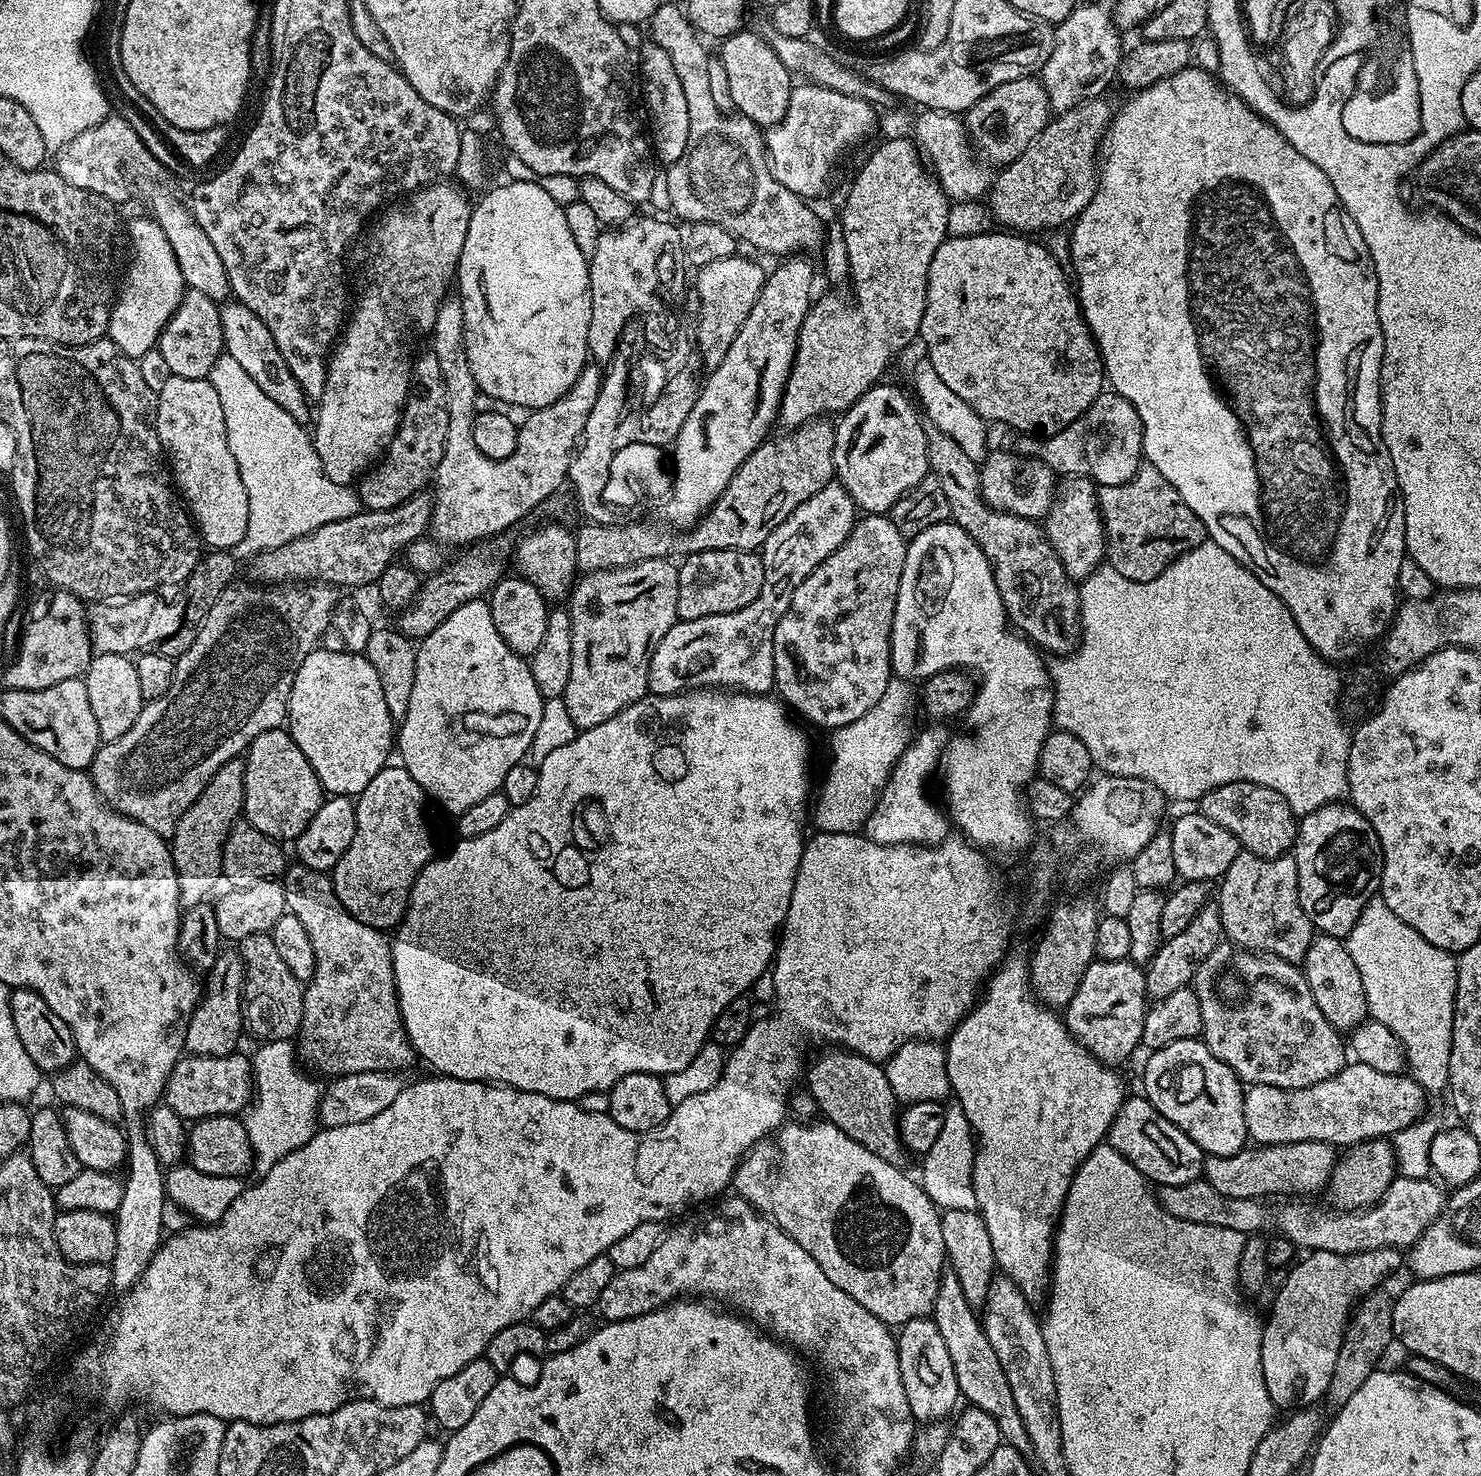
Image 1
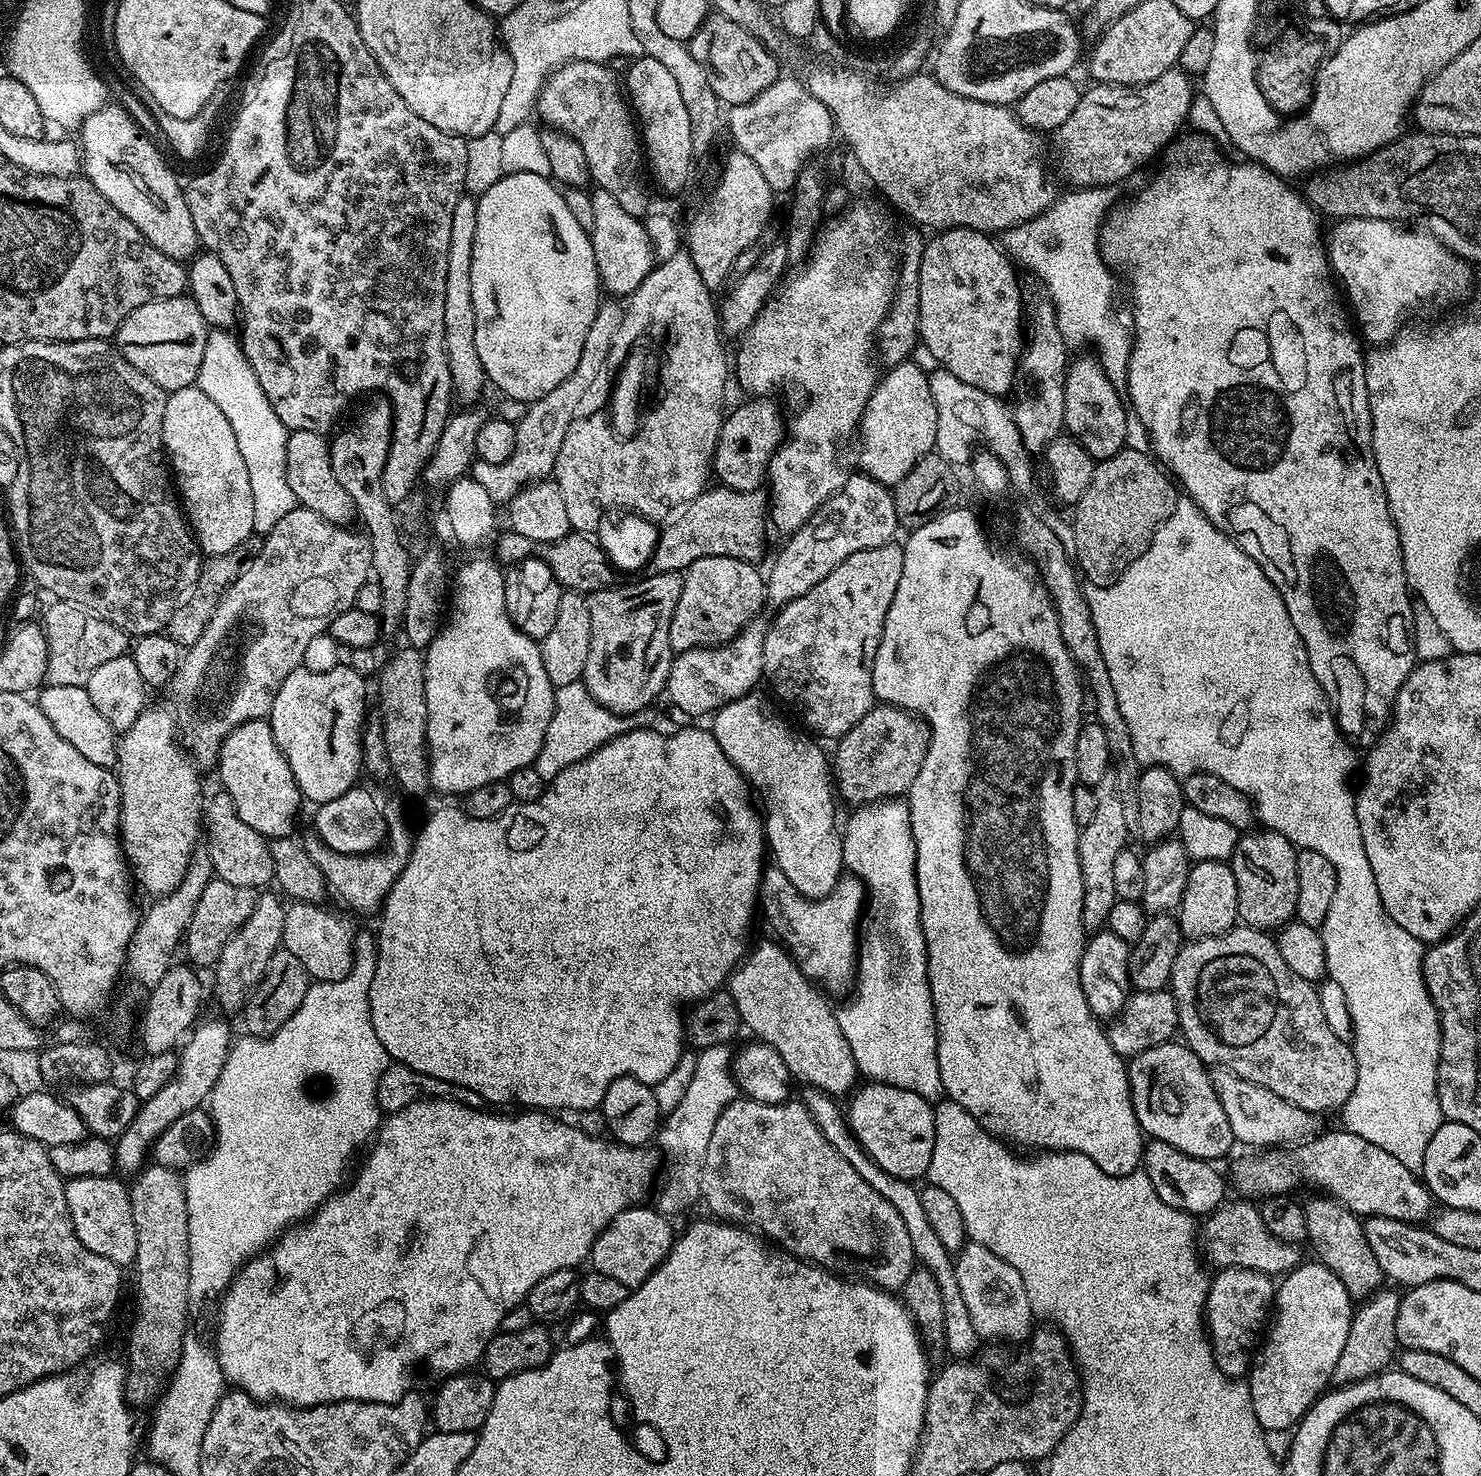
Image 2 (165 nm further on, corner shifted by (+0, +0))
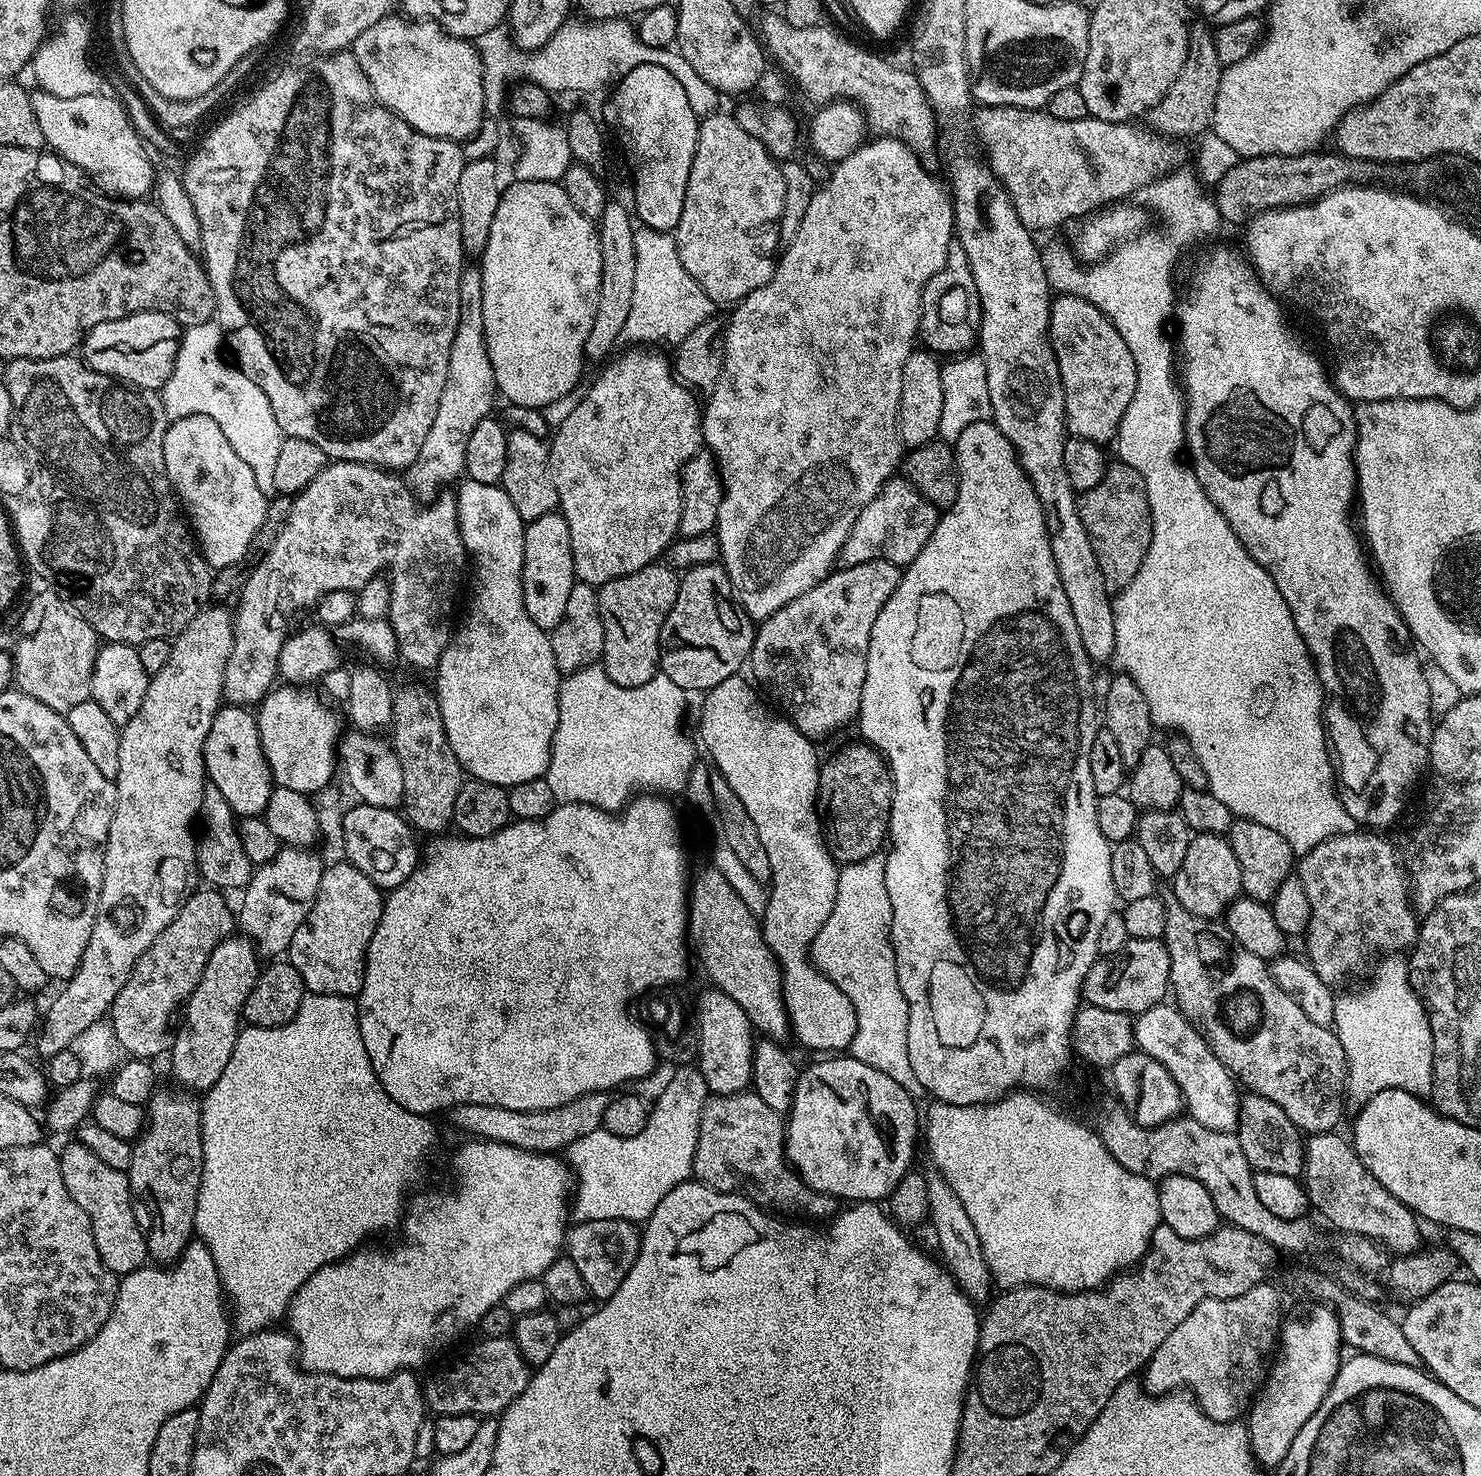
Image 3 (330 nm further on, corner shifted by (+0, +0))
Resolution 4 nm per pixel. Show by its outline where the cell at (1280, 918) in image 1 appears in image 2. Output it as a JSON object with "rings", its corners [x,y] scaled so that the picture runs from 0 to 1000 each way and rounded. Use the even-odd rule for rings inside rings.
{"rings":[[[858,562],[848,563],[838,566],[831,583],[833,598],[836,598],[837,623],[843,629],[864,630],[875,621],[876,575],[866,565]]]}

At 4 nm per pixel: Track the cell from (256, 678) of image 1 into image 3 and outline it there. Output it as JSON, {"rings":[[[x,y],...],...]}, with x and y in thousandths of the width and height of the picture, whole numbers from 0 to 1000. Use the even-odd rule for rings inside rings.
{"rings":[[[228,312],[221,313],[221,315],[217,318],[214,322],[211,322],[208,327],[205,329],[203,333],[199,334],[198,341],[194,344],[194,350],[190,356],[190,359],[188,362],[188,364],[185,367],[185,370],[182,370],[182,373],[177,379],[171,384],[169,392],[166,394],[166,397],[161,402],[162,410],[158,412],[158,438],[155,440],[155,446],[153,449],[153,457],[151,457],[151,474],[157,478],[173,478],[176,475],[184,468],[188,461],[186,455],[186,449],[188,449],[188,443],[190,440],[193,433],[193,428],[192,428],[192,417],[194,417],[197,415],[197,412],[208,412],[215,409],[217,404],[221,401],[230,399],[236,399],[242,400],[247,394],[252,392],[262,386],[262,394],[264,397],[264,413],[262,419],[265,422],[265,426],[267,432],[269,432],[269,439],[271,447],[275,450],[279,450],[281,453],[294,453],[297,444],[300,442],[301,438],[305,432],[307,421],[305,420],[307,417],[307,411],[308,409],[308,404],[312,394],[312,389],[313,383],[315,384],[316,376],[314,373],[314,369],[312,367],[312,362],[311,361],[311,349],[309,348],[309,343],[308,342],[307,335],[305,333],[298,333],[293,339],[290,341],[284,341],[279,335],[275,331],[275,328],[272,322],[268,321],[267,319],[261,317],[255,317],[253,314],[242,314],[238,312]]]}

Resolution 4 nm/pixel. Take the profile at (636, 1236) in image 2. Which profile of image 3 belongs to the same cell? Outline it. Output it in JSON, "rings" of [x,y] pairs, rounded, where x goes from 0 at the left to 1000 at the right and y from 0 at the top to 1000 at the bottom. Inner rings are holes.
{"rings":[[[393,827],[383,833],[382,850],[390,858],[400,881],[411,881],[420,871],[420,866],[425,863],[425,858],[428,858],[432,849],[433,837],[433,833],[425,827]]]}

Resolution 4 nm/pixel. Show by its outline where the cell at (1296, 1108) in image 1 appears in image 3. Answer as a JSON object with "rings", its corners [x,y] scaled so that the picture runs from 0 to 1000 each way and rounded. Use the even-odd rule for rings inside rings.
{"rings":[[[787,679],[785,680],[780,680],[777,684],[769,686],[766,691],[766,707],[769,712],[774,713],[777,717],[779,717],[789,726],[790,730],[797,736],[797,742],[799,743],[799,751],[804,758],[808,759],[812,763],[814,763],[814,766],[834,768],[837,760],[837,745],[839,743],[837,740],[835,741],[835,737],[836,738],[835,732],[833,731],[832,727],[829,726],[828,722],[818,713],[818,709],[816,708],[816,705],[814,705],[812,701],[809,699],[808,694],[806,694],[804,691],[801,691],[801,690],[797,686],[796,683],[792,682],[791,680]]]}

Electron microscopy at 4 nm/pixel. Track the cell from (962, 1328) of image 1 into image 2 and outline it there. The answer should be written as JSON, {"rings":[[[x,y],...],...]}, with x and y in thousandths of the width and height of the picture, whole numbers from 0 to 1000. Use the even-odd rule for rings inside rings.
{"rings":[[[544,736],[542,739],[543,751],[547,755],[547,757],[552,763],[552,766],[555,766],[555,771],[558,771],[558,774],[560,774],[560,776],[563,776],[563,779],[566,779],[566,782],[569,782],[569,785],[571,785],[571,787],[574,787],[574,790],[577,790],[578,795],[585,801],[587,801],[587,804],[593,806],[593,809],[596,809],[596,812],[598,812],[598,814],[601,814],[601,817],[604,817],[606,820],[606,822],[609,822],[609,828],[612,828],[612,836],[614,836],[614,844],[617,847],[619,854],[631,863],[631,869],[633,869],[633,874],[636,874],[637,913],[643,915],[643,919],[656,919],[662,913],[663,906],[660,904],[660,901],[658,901],[655,888],[650,879],[650,873],[647,872],[643,849],[640,848],[639,844],[636,844],[636,841],[634,840],[633,836],[631,836],[628,827],[625,826],[625,822],[623,820],[621,805],[616,800],[604,798],[604,795],[598,795],[598,793],[596,793],[585,783],[578,772],[577,768],[573,765],[572,757],[569,753],[568,749],[567,751],[564,749],[567,747],[562,743],[552,737]]]}

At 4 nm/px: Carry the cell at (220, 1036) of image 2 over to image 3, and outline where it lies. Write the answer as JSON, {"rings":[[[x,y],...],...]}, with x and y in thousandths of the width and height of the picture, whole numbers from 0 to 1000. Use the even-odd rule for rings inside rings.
{"rings":[[[157,633],[155,634],[153,637],[151,637],[151,638],[143,644],[142,649],[139,652],[139,657],[136,660],[136,663],[134,665],[131,673],[128,677],[127,677],[127,680],[124,681],[123,693],[121,694],[119,701],[119,705],[117,705],[115,711],[115,716],[116,715],[116,729],[120,732],[117,732],[118,732],[122,738],[126,738],[130,741],[138,741],[140,741],[141,737],[144,736],[144,733],[147,733],[147,730],[150,730],[150,725],[153,725],[153,720],[155,720],[155,714],[158,714],[158,706],[159,705],[159,703],[161,702],[163,699],[163,686],[165,684],[165,680],[166,679],[166,676],[169,676],[169,671],[172,671],[173,664],[176,662],[176,658],[177,650],[174,646],[173,640],[164,633]]]}

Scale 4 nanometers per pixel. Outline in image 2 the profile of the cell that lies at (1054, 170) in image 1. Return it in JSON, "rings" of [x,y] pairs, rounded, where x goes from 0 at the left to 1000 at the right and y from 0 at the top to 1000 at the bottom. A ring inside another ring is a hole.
{"rings":[[[796,45],[785,50],[785,53],[779,53],[779,56],[766,58],[738,56],[738,60],[735,62],[734,60],[728,72],[725,72],[725,77],[722,77],[722,80],[720,80],[720,83],[717,83],[717,85],[714,85],[709,92],[709,95],[713,97],[716,117],[724,124],[722,125],[727,129],[754,126],[761,119],[766,119],[777,106],[783,106],[795,94],[796,87],[800,86],[806,66],[804,56],[802,49]]]}

